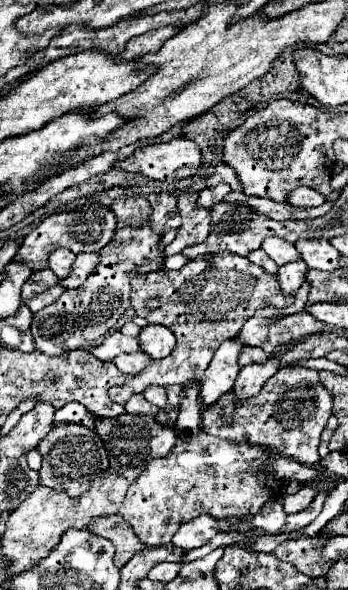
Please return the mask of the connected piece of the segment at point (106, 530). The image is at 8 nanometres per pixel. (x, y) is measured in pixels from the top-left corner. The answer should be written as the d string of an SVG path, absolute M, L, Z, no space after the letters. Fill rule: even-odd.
M120 514L106 516L106 518L94 518L88 524L88 530L96 536L104 536L106 540L114 544L116 548L114 564L118 568L122 568L132 558L132 554L144 548L144 544L136 538L134 530L128 526L128 522L124 522L124 518L120 518Z

